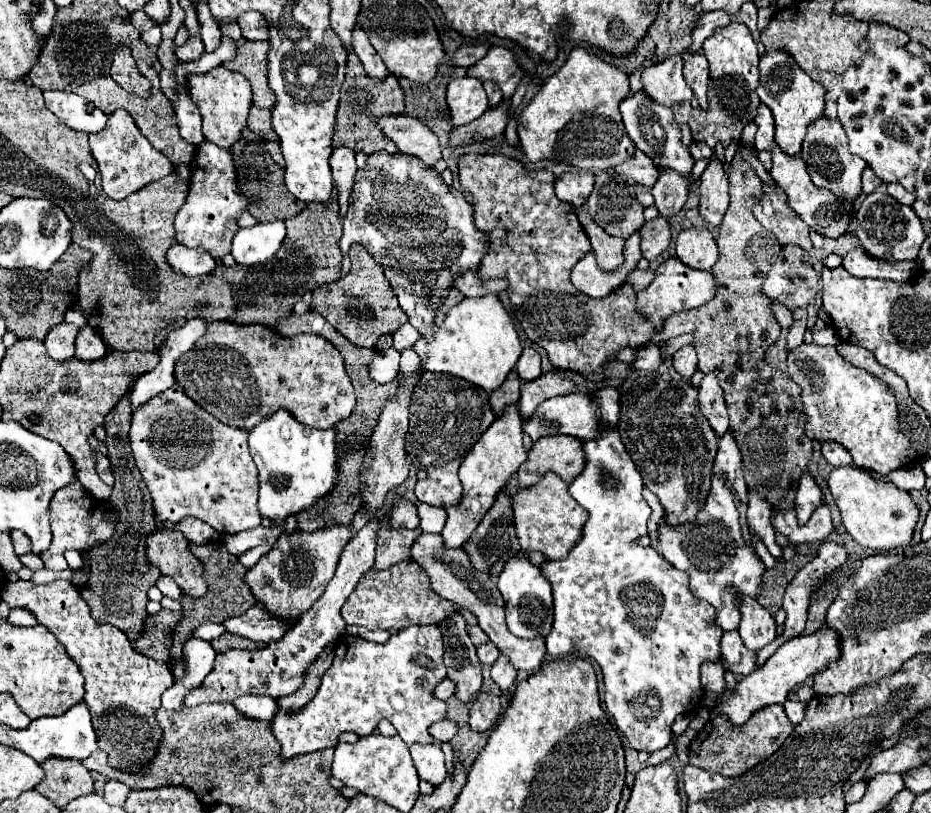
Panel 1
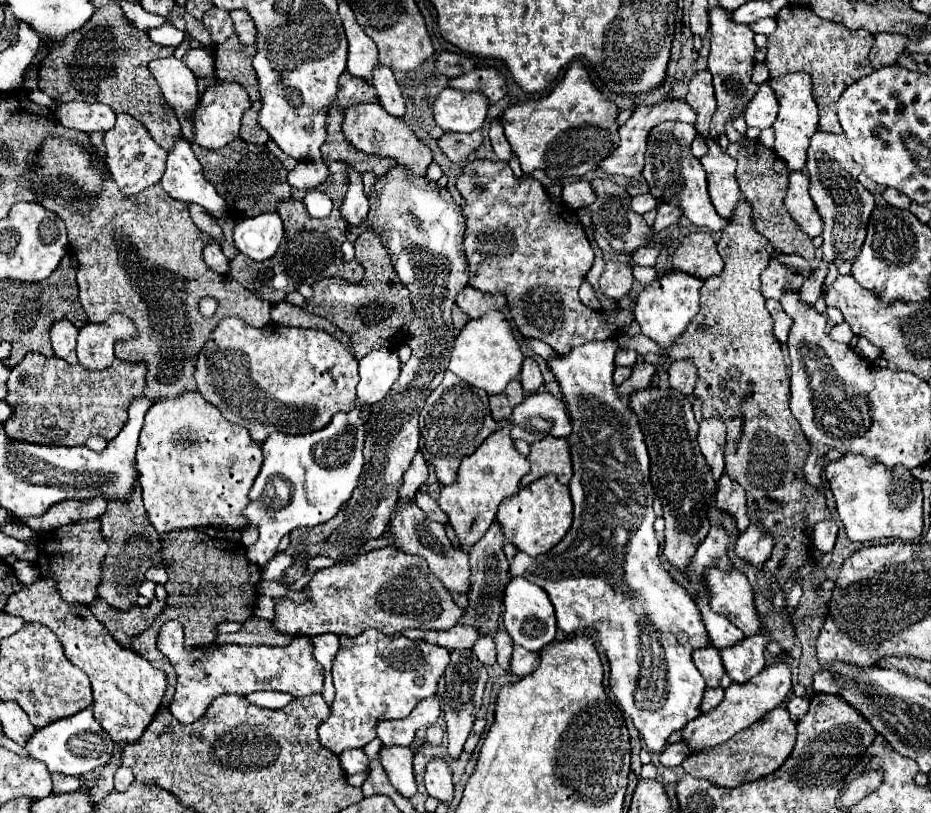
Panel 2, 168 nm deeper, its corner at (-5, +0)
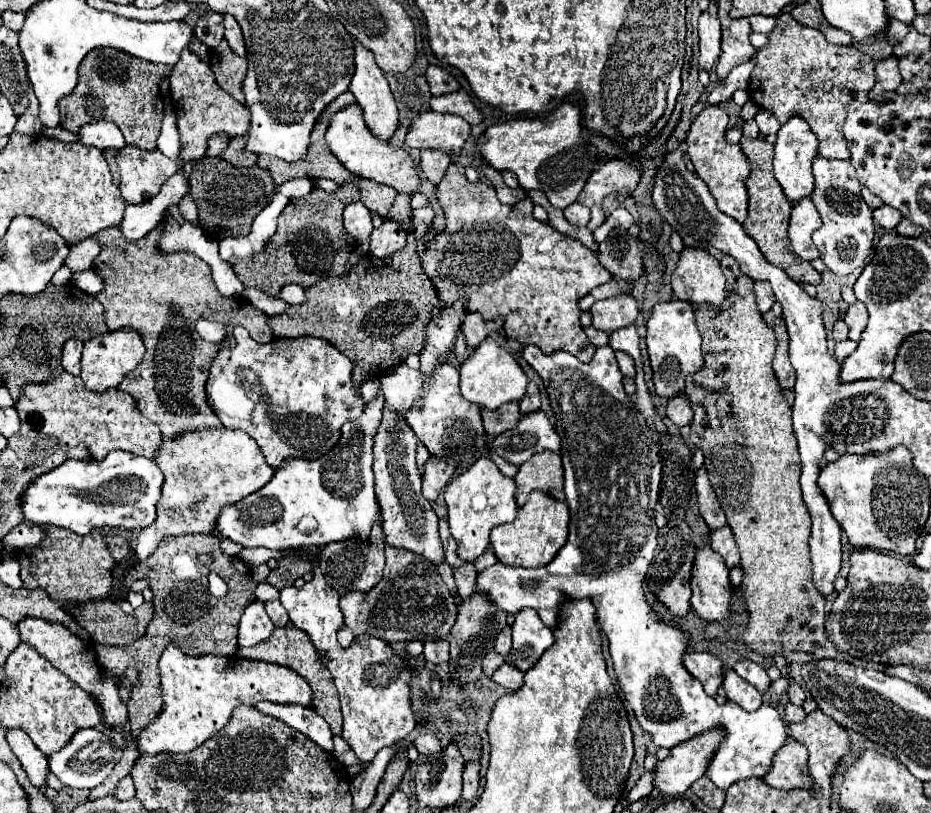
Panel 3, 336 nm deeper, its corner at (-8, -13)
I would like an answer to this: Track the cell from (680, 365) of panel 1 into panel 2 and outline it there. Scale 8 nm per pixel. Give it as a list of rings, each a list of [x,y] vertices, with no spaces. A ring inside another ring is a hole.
[[[675,361],[669,367],[669,385],[683,395],[693,395],[695,387],[695,365],[689,361]]]

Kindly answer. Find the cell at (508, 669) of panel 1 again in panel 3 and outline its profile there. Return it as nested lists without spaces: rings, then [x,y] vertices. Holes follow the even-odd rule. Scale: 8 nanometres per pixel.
[[[506,626],[494,640],[494,650],[498,650],[498,654],[502,654],[504,658],[508,658],[510,650],[512,650],[512,628]]]

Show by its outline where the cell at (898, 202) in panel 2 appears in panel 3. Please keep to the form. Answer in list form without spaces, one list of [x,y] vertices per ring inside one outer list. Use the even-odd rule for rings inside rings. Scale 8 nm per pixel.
[[[880,206],[874,210],[874,220],[886,230],[894,230],[894,226],[898,226],[898,222],[902,220],[902,214],[892,206]]]

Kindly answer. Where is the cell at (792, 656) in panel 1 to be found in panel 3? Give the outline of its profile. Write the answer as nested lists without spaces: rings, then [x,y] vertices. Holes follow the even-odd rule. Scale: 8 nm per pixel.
[[[708,730],[708,734],[698,734],[698,738],[674,746],[670,756],[656,764],[654,786],[668,796],[684,794],[704,776],[718,742],[722,742],[722,730]]]

